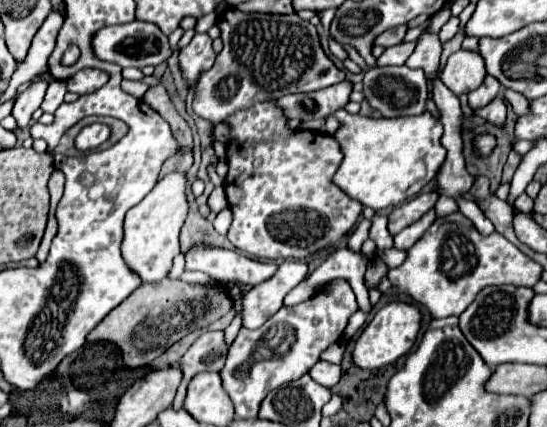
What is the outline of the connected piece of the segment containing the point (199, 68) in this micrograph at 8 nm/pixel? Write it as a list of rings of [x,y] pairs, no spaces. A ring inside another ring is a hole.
[[[195,33],[191,43],[179,51],[179,63],[183,77],[193,83],[203,71],[209,71],[215,63],[215,51],[211,47],[211,37],[207,33]]]

